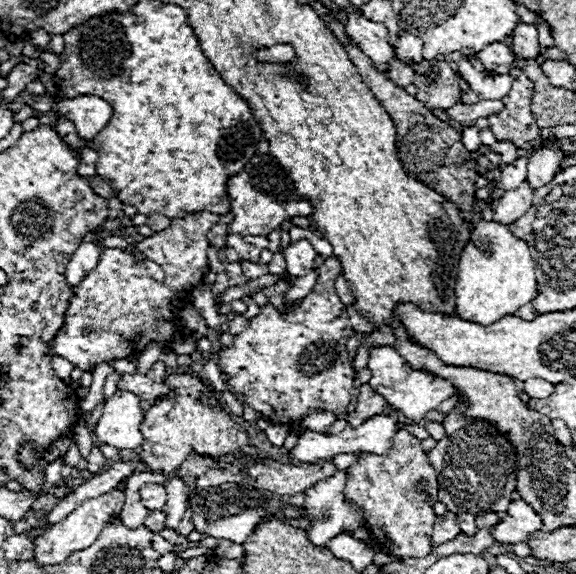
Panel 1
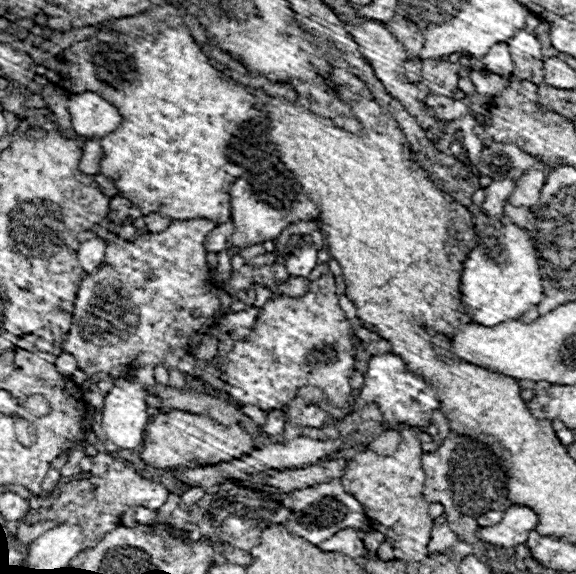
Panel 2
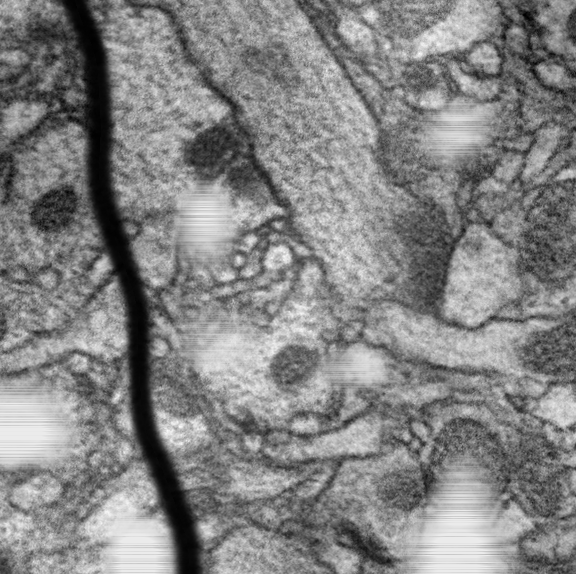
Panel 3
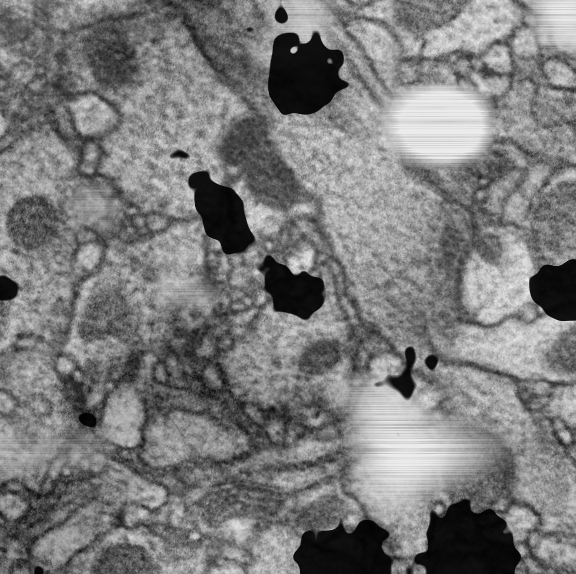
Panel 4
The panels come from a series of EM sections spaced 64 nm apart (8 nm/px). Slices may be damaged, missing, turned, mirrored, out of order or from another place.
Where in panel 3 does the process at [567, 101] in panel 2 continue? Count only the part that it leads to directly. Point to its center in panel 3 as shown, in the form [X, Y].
[535, 113]

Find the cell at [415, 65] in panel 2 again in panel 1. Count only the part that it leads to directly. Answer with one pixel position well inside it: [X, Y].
[402, 74]

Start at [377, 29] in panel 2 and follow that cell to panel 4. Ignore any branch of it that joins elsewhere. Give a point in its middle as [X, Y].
[379, 43]

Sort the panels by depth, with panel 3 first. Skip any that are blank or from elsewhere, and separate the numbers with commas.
3, 1, 4, 2

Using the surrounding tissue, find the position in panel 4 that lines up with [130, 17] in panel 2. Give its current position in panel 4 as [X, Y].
[130, 17]

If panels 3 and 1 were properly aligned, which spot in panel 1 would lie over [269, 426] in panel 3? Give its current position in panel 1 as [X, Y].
[291, 422]

